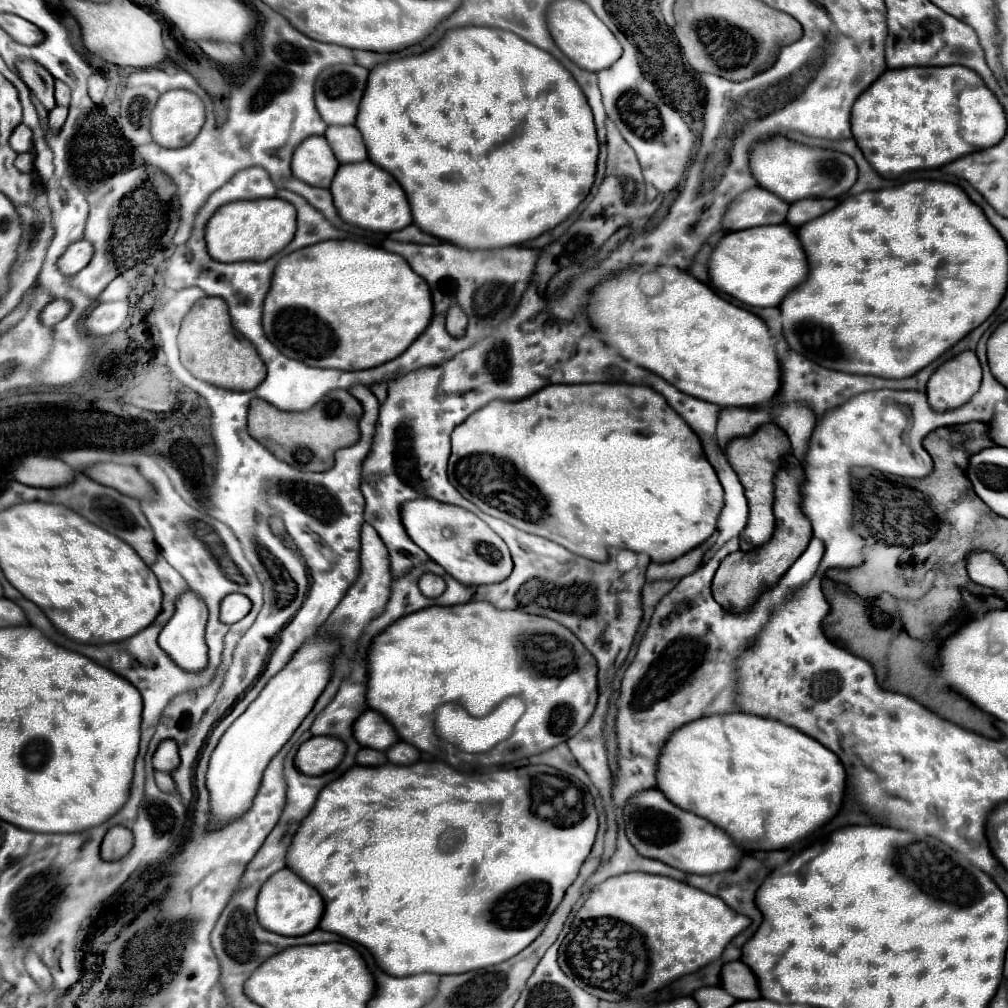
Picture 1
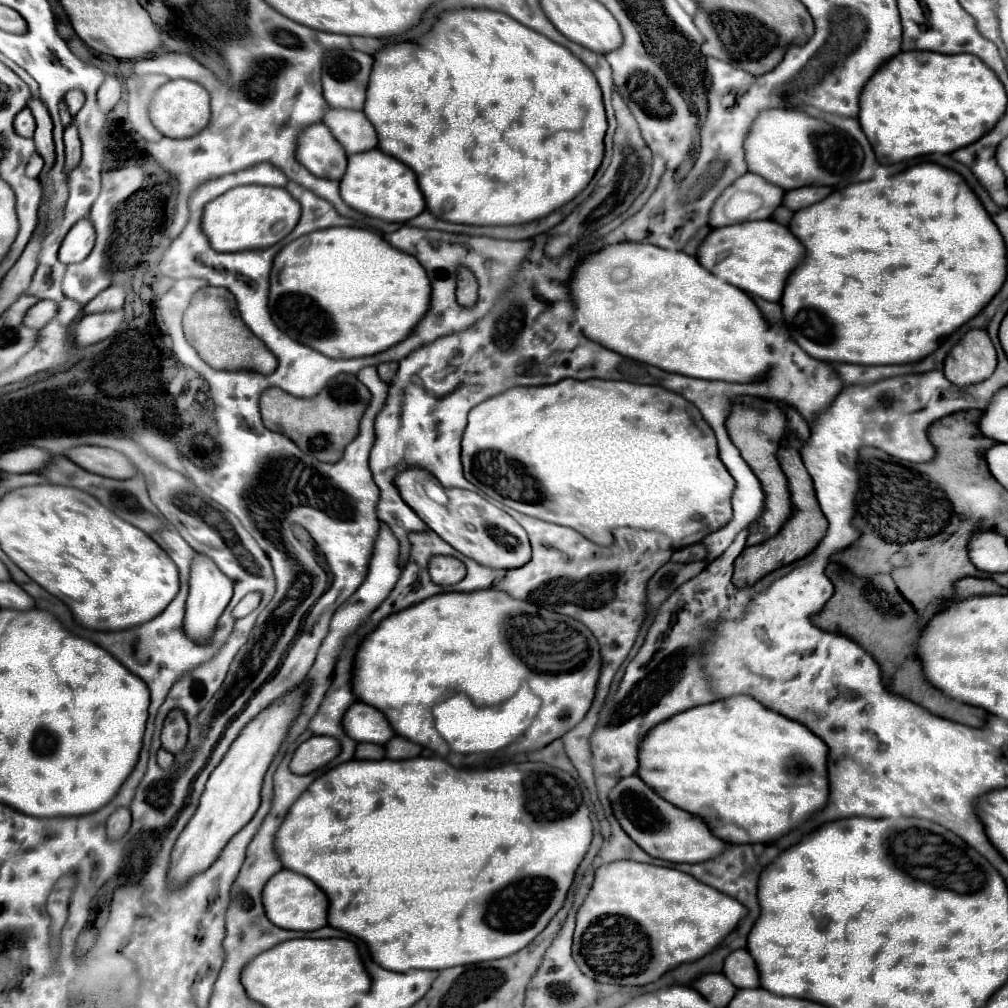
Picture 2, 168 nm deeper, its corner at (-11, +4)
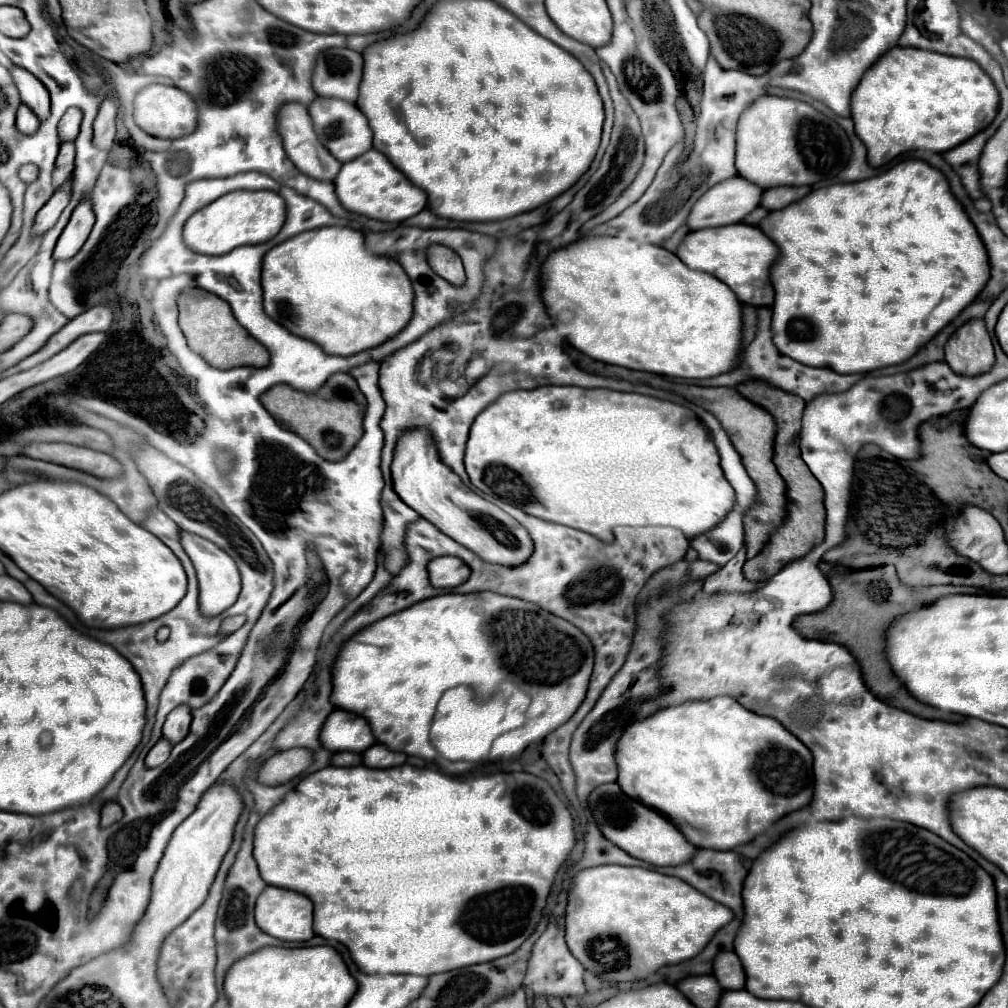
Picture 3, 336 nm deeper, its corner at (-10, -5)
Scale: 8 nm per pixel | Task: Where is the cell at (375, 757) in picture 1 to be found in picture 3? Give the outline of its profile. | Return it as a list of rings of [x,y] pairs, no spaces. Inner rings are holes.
[[[335,753],[333,755],[333,765],[341,765],[341,767],[361,765],[361,755],[357,755],[357,753]]]

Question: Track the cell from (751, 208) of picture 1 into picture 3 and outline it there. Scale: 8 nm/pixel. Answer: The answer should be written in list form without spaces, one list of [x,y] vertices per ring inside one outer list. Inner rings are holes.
[[[733,177],[711,187],[691,209],[689,229],[707,229],[741,223],[761,205],[761,187],[747,179]]]

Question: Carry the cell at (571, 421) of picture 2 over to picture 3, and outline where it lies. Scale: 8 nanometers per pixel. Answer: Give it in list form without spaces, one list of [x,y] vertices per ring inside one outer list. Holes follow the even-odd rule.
[[[547,385],[501,395],[471,425],[465,471],[479,491],[493,491],[527,515],[585,531],[605,543],[617,525],[675,527],[691,541],[721,523],[735,503],[735,491],[719,467],[717,447],[691,409],[613,389]]]

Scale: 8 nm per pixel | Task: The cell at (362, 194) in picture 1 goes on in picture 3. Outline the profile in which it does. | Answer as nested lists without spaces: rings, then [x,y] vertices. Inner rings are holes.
[[[375,149],[349,163],[343,163],[335,179],[335,193],[347,211],[395,225],[421,213],[427,205],[425,191],[409,183],[409,179],[405,179],[405,175],[401,175],[401,171],[397,171],[397,167],[393,167],[393,163],[389,163],[389,159]]]

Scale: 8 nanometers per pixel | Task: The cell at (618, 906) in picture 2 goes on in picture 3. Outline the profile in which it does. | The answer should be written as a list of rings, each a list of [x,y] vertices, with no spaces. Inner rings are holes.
[[[599,865],[577,873],[565,921],[567,947],[589,973],[607,983],[635,983],[643,981],[661,967],[677,965],[699,955],[713,935],[733,921],[733,911],[677,877],[647,871],[643,867]]]

